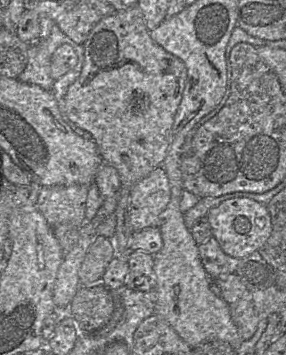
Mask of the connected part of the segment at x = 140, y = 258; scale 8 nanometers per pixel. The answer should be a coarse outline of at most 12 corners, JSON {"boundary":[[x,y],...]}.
{"boundary":[[134,250],[128,256],[125,288],[155,289],[154,255]]}

